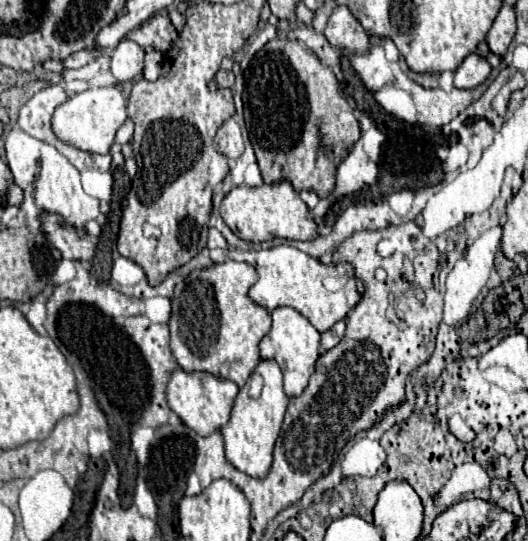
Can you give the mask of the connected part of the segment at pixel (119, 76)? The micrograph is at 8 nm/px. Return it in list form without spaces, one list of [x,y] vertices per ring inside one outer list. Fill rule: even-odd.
[[[122,40],[112,52],[112,74],[116,80],[126,82],[142,74],[144,48],[132,40]]]

